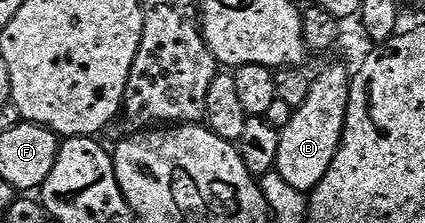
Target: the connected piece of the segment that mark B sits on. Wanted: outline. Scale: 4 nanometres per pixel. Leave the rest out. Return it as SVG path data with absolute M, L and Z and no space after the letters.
M331 64L320 76L311 81L309 98L300 108L294 109L289 118L289 126L285 126L279 134L281 150L277 150L275 163L279 176L289 182L298 192L310 194L325 178L333 158L343 141L345 130L345 114L349 106L349 90L352 73L347 72L343 64Z

